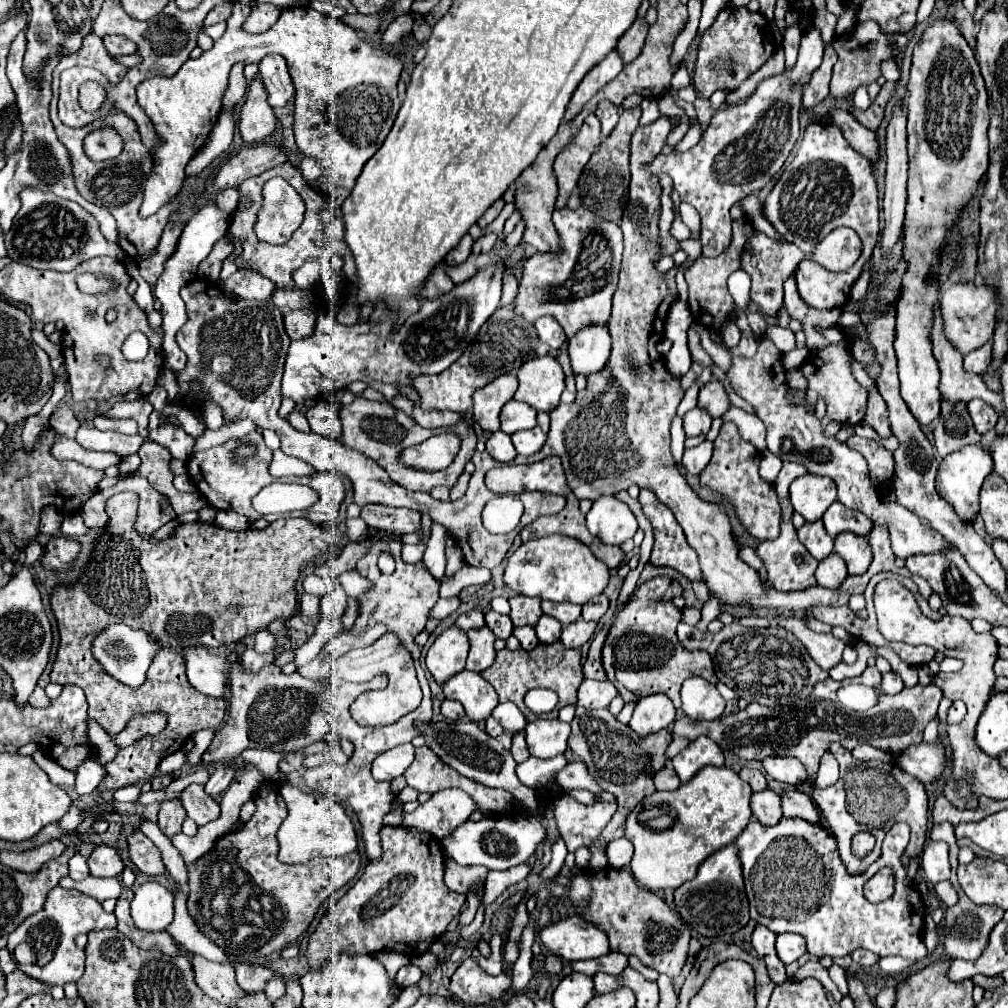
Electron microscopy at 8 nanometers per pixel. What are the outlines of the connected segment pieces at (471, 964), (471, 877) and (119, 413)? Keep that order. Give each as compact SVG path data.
M474 959L462 961L450 979L450 993L458 997L464 1005L484 1005L494 999L500 999L504 991L510 989L510 977L498 975L492 977L480 969Z
M448 861L444 881L446 881L448 889L466 893L466 889L470 889L472 883L476 883L476 885L484 883L486 873L488 873L488 869L485 867L460 867L454 861Z
M136 399L136 401L120 401L112 409L104 413L104 417L132 417L138 421L140 435L146 439L148 437L148 415L152 413L152 405L146 399Z

